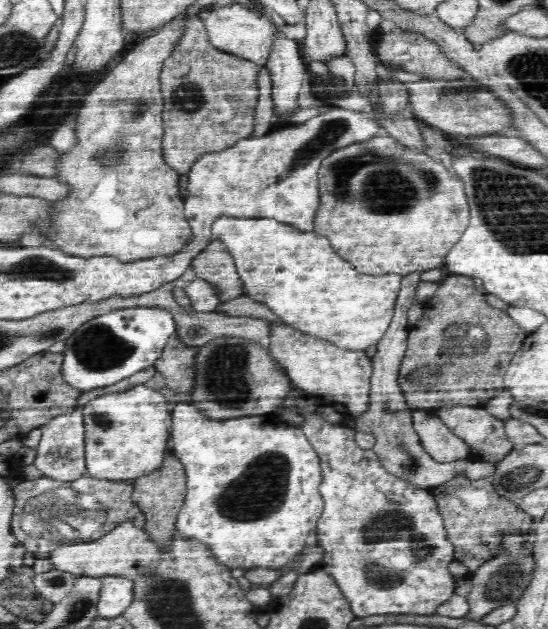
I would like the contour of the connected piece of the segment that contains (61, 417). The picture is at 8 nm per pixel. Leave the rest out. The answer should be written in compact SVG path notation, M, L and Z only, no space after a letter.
M81 407L60 411L42 425L42 434L37 444L33 464L54 480L70 482L86 474L85 417Z

